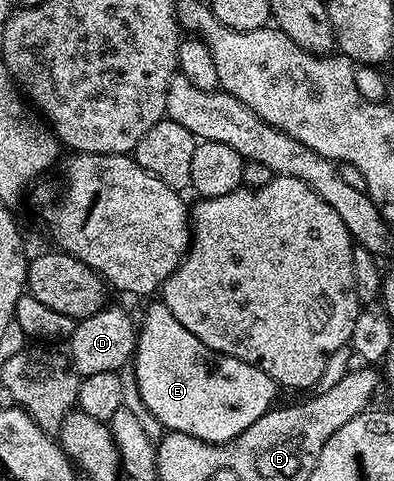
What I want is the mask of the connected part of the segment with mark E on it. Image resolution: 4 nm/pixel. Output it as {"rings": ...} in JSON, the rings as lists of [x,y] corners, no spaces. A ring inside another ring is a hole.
{"rings":[[[153,299],[148,302],[137,330],[137,348],[131,360],[131,370],[137,381],[137,395],[144,412],[155,418],[162,430],[182,432],[183,435],[194,436],[207,444],[223,445],[235,439],[247,430],[260,416],[274,408],[279,394],[279,386],[259,367],[251,367],[251,363],[243,363],[243,359],[228,357],[226,353],[216,353],[207,347],[171,311],[167,311],[165,302]]]}

